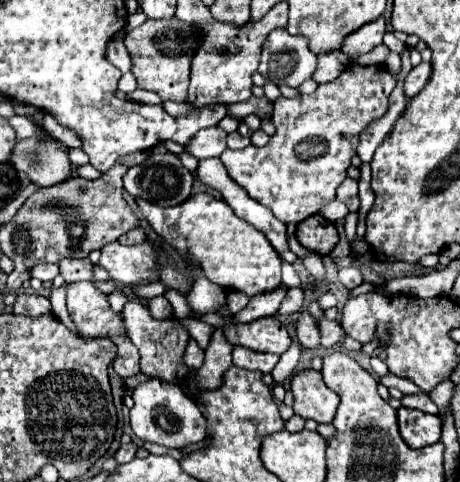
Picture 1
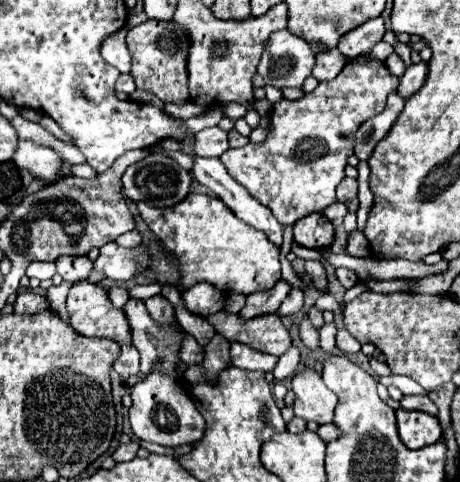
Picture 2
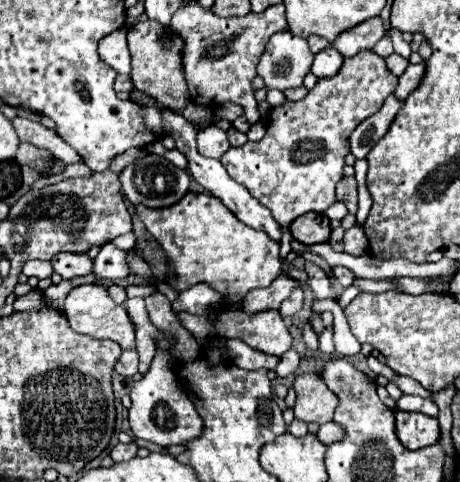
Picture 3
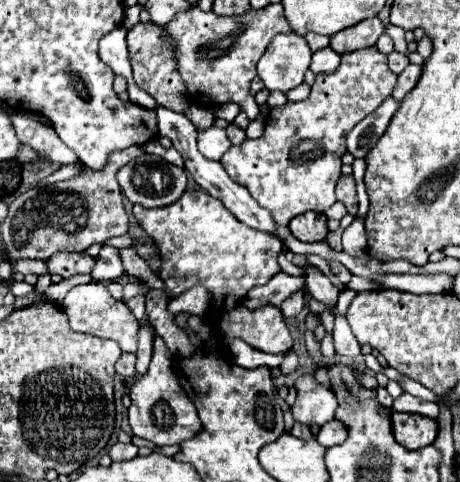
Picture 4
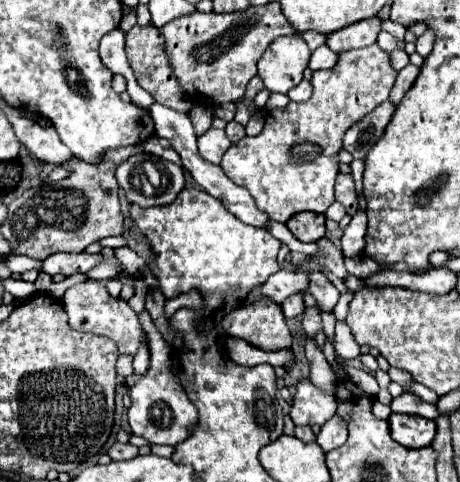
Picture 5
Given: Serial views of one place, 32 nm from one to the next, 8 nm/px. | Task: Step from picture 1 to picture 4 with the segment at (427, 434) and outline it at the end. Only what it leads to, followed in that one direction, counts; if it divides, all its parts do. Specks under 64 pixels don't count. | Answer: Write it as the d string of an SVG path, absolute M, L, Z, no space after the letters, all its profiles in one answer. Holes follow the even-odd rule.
M392 412L392 430L394 430L396 442L400 442L404 448L418 450L434 442L438 434L438 424L436 420L420 414Z

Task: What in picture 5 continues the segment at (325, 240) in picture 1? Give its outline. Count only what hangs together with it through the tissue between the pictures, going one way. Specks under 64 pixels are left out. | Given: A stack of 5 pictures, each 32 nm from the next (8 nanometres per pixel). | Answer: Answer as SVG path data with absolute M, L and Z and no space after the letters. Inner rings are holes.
M298 212L296 216L292 216L292 220L288 220L286 226L300 242L316 242L326 234L324 220L324 216L314 212Z

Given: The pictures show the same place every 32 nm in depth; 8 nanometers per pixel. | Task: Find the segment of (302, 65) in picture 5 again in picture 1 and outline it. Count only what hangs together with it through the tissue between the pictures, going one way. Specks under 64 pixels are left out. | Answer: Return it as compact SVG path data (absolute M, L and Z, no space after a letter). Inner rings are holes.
M272 30L268 34L268 40L264 42L262 60L258 66L258 72L266 78L266 82L272 82L276 86L292 86L298 88L304 80L308 80L314 74L316 68L316 54L308 48L308 40L304 36L292 36L288 30Z

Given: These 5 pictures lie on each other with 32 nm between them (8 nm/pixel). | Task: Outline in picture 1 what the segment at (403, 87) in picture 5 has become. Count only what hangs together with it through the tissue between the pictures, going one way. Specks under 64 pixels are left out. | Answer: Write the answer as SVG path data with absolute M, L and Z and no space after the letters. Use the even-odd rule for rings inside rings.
M420 62L418 66L414 66L410 72L408 72L408 76L404 78L404 94L408 96L408 98L412 98L412 96L416 96L422 88L424 88L424 84L428 82L428 78L430 78L430 62Z

